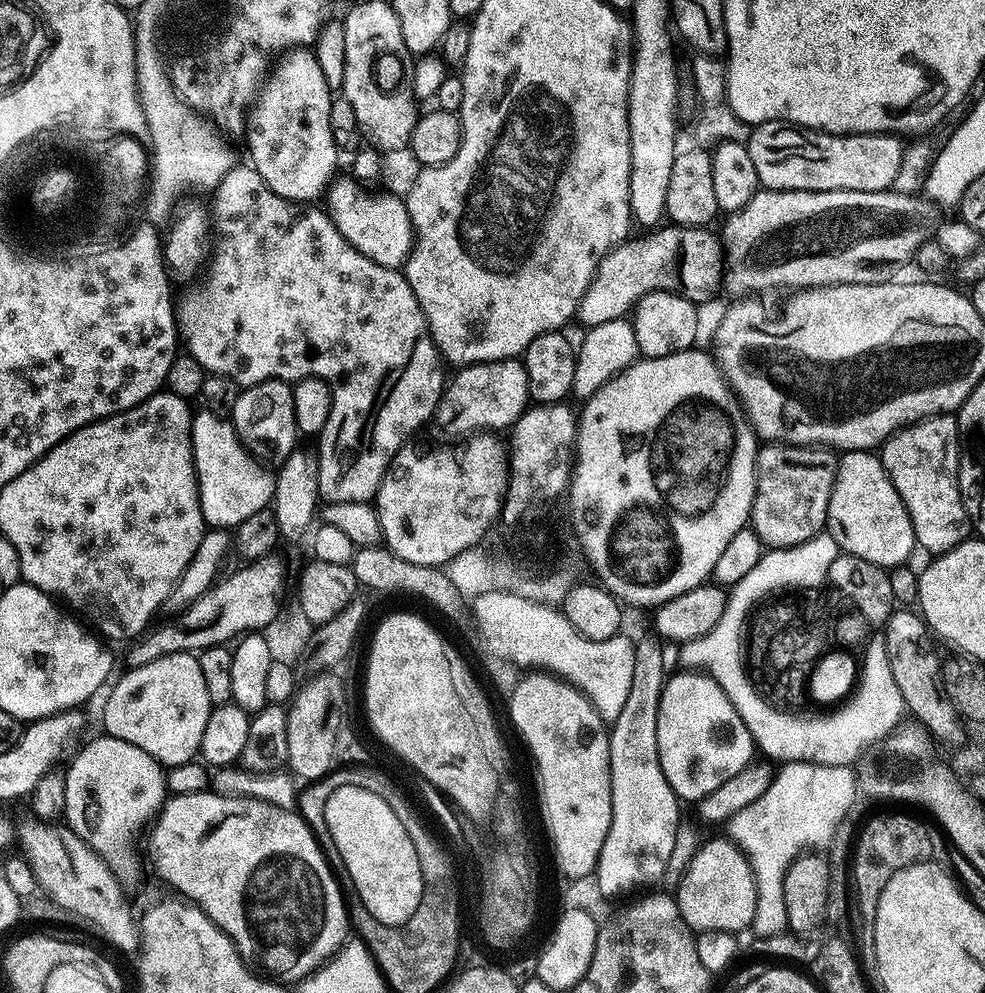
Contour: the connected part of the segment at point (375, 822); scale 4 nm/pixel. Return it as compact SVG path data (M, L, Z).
M342 786L326 802L326 826L330 826L330 838L334 838L340 863L346 866L352 888L362 898L362 906L378 922L393 926L407 924L422 898L422 872L414 843L388 803L369 790Z

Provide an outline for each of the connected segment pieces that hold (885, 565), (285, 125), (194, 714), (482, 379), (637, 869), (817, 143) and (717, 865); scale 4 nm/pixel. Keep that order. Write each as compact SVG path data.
M875 451L844 452L839 457L826 532L834 538L841 553L866 558L866 562L874 562L885 570L907 565L912 551L917 551L910 514Z
M296 50L291 56L290 63L277 70L275 67L271 73L272 102L255 105L246 141L252 155L251 167L262 174L274 194L289 202L316 200L329 191L328 183L336 172L336 136L332 133L334 93L328 88L315 55Z
M190 652L166 654L154 662L128 668L125 673L116 685L111 685L112 693L104 704L103 731L114 738L122 738L122 742L138 746L138 750L146 750L146 754L154 757L161 766L195 761L202 746L202 734L206 734L206 722L214 707L210 693L206 691L199 655Z
M519 359L491 360L470 364L459 369L456 377L447 381L440 405L436 407L434 425L452 440L455 436L471 437L481 430L511 429L516 419L529 407L528 379Z
M651 631L648 632L631 633L630 639L636 648L634 650L634 682L630 686L630 698L626 698L626 706L615 713L608 733L612 821L610 830L606 834L606 842L602 842L602 854L598 858L594 873L596 888L604 896L620 896L623 892L632 892L635 888L646 887L647 884L656 884L660 879L663 881L668 870L670 854L678 842L679 836L676 835L680 832L682 801L670 786L670 782L666 782L666 774L662 774L662 766L658 758L656 705L660 703L660 691L663 690L666 679L664 652L660 649L661 641Z
M771 120L755 125L746 145L760 184L774 192L883 192L891 189L906 147L899 135L868 132L865 136L832 136Z
M708 840L701 848L697 847L675 888L676 905L693 933L740 934L743 928L751 929L756 913L756 876L735 840Z

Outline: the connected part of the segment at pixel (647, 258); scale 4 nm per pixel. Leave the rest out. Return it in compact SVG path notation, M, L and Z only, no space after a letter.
M668 226L665 232L660 231L644 234L641 240L625 240L617 248L612 248L600 265L597 265L590 286L576 308L575 319L581 320L585 329L602 326L602 322L623 320L635 309L636 301L641 300L648 292L669 287L668 271L677 267L685 228Z

